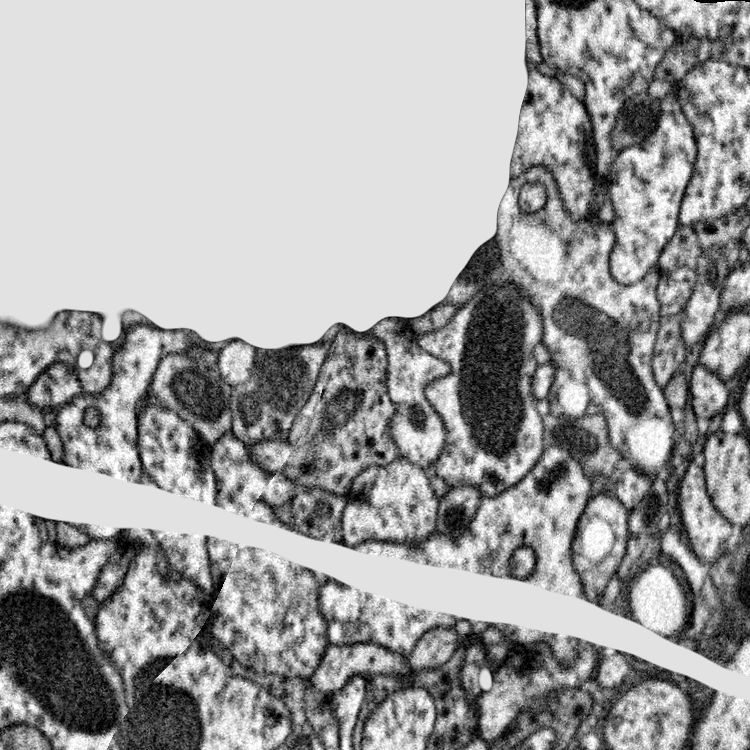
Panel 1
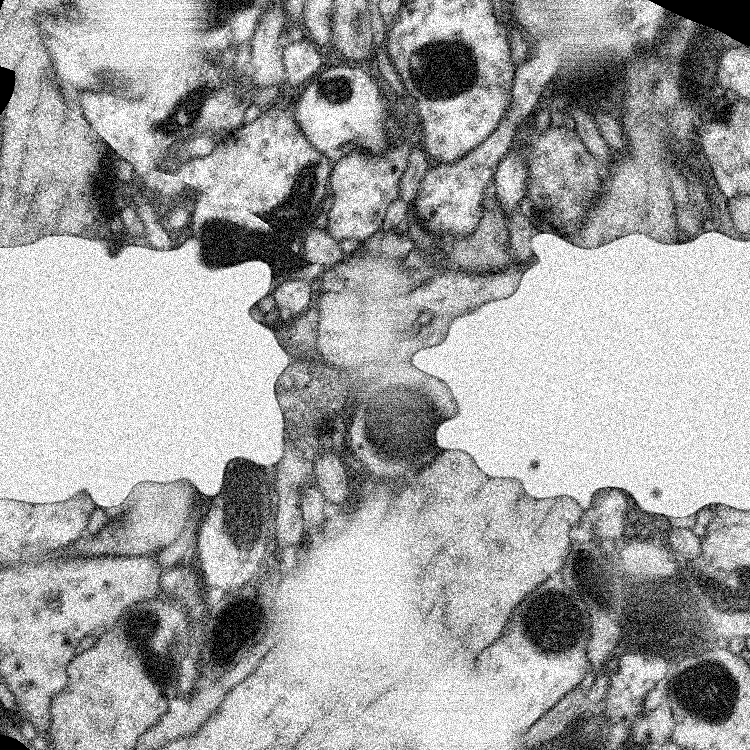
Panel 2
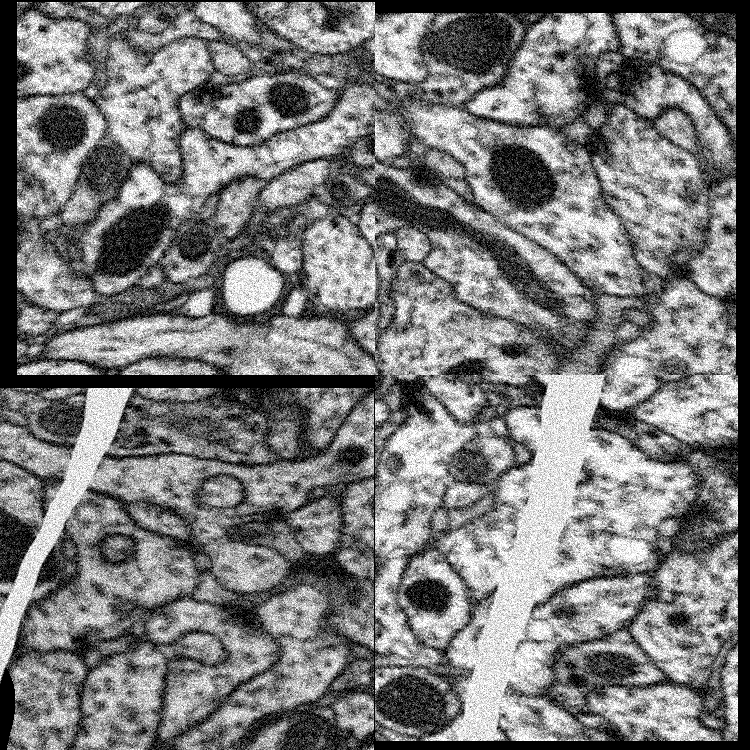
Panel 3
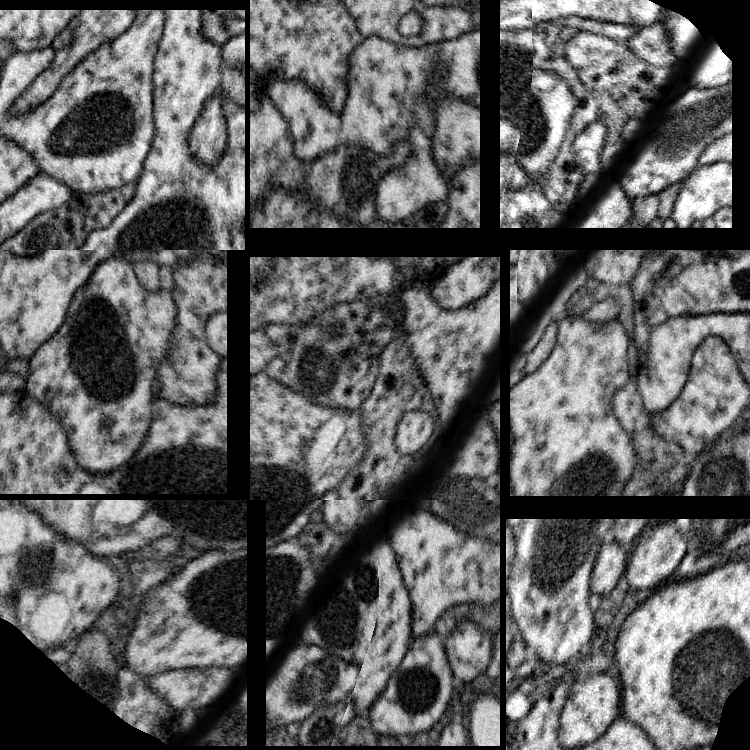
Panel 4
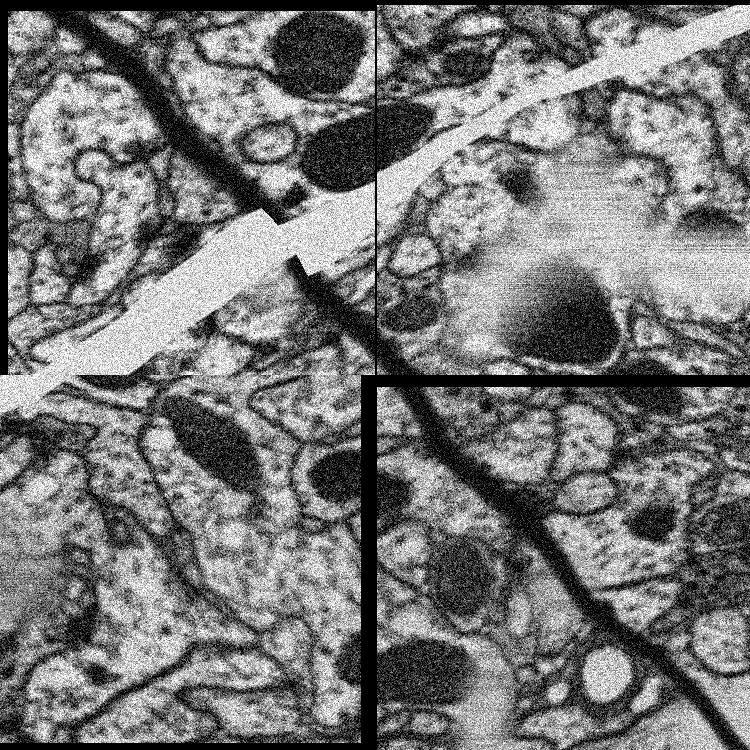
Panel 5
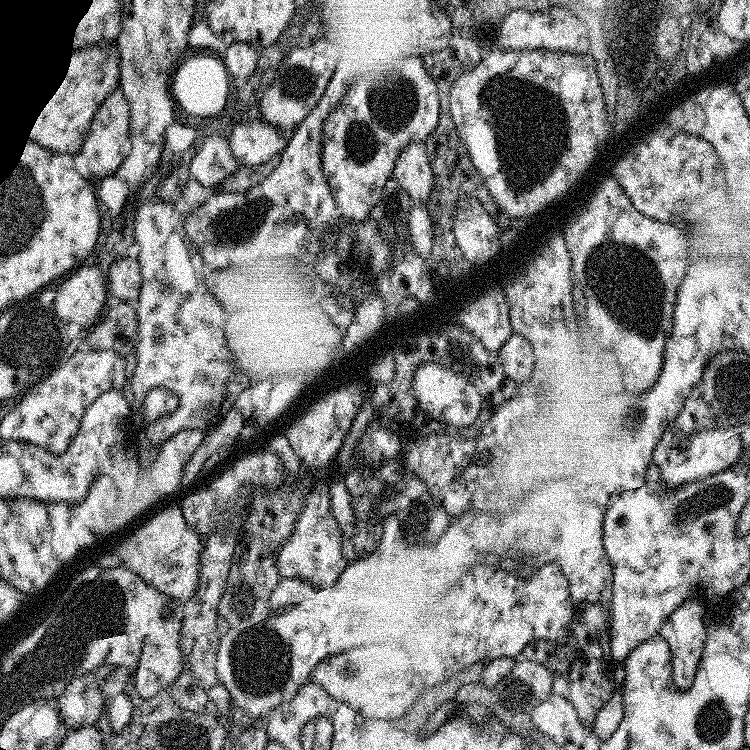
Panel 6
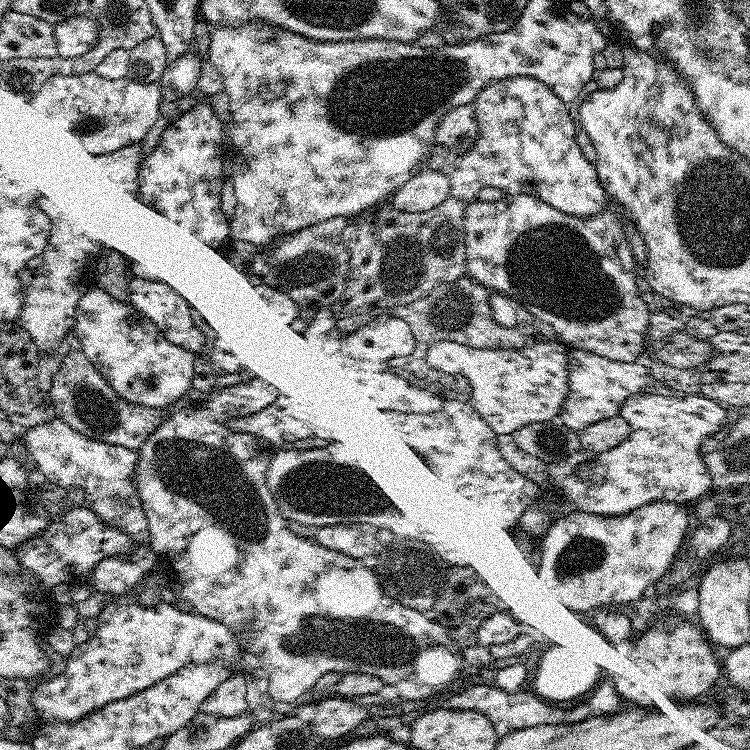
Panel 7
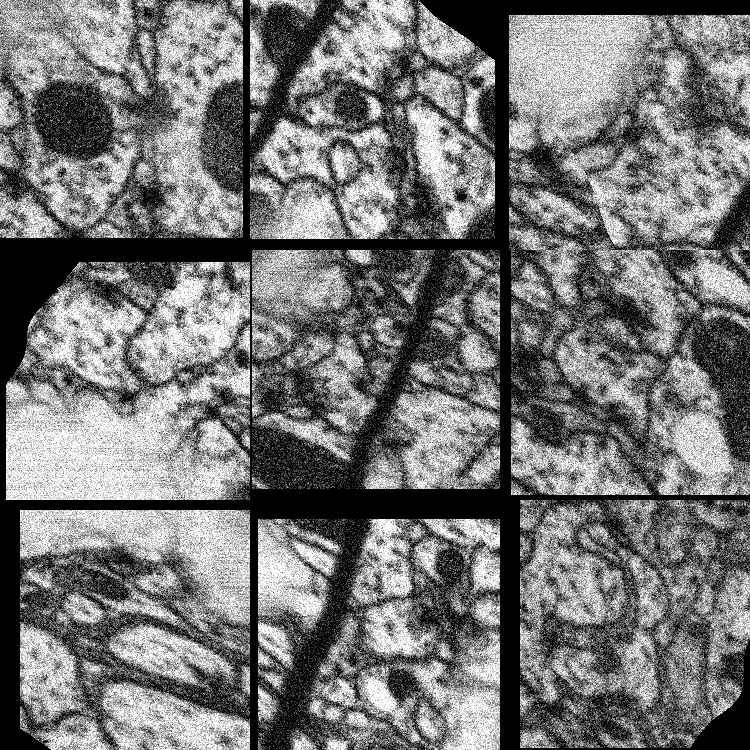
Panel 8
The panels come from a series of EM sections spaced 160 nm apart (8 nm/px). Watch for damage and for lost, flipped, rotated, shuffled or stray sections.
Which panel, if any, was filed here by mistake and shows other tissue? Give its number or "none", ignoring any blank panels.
2

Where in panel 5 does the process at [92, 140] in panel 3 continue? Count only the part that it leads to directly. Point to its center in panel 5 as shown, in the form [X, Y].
[404, 552]

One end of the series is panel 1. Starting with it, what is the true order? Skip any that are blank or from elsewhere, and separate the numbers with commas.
1, 8, 7, 5, 4, 6, 3

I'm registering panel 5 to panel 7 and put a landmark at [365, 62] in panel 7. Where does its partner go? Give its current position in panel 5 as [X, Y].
[337, 126]

